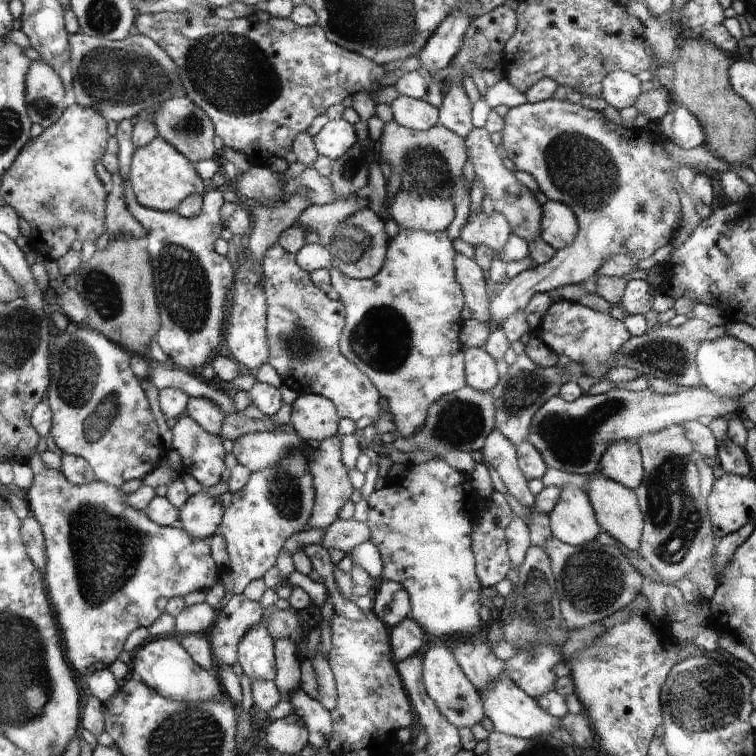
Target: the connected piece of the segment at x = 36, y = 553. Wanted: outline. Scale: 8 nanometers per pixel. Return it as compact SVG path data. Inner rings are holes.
M29 514L23 520L22 540L30 553L30 558L38 566L40 572L48 570L48 544L45 529L34 514Z

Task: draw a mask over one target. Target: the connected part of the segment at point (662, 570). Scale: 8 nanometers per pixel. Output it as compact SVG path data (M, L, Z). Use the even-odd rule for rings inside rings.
M682 425L665 428L664 431L645 435L637 441L644 469L644 478L641 485L634 490L643 516L643 531L638 554L652 566L654 572L662 578L665 585L683 582L686 576L700 566L714 550L715 534L710 530L710 515L706 512L706 502L702 500L698 488L698 470L690 460L692 442Z

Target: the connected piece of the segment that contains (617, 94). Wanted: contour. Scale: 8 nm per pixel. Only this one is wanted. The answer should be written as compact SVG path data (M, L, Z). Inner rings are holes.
M616 70L605 76L601 98L620 111L630 108L641 96L641 82L634 73Z

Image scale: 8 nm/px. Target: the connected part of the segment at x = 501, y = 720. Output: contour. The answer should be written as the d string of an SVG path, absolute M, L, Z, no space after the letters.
M507 673L502 674L490 688L482 690L482 696L484 696L486 716L492 720L494 731L526 738L526 740L559 733L560 719L544 712L541 705L533 697L528 696L518 684L514 684L514 680Z

